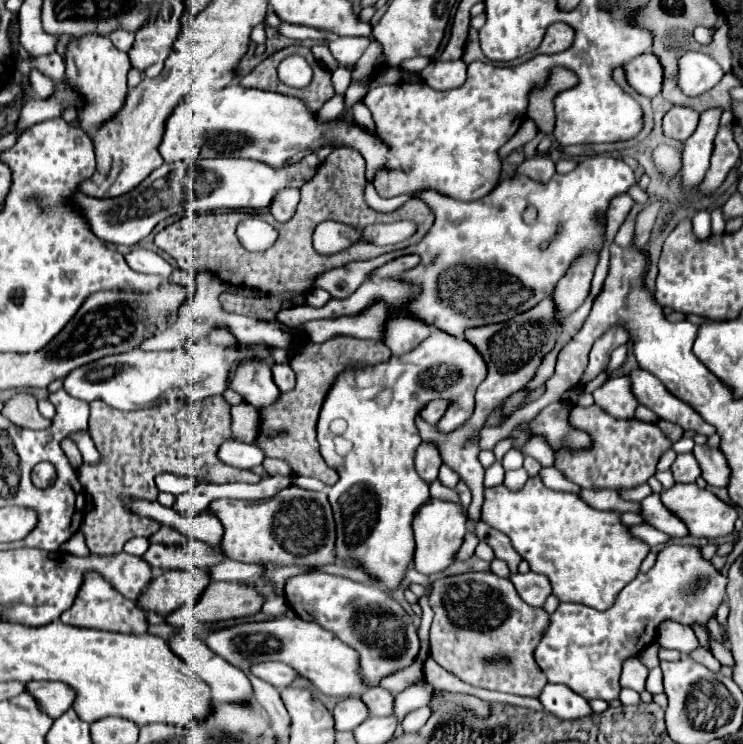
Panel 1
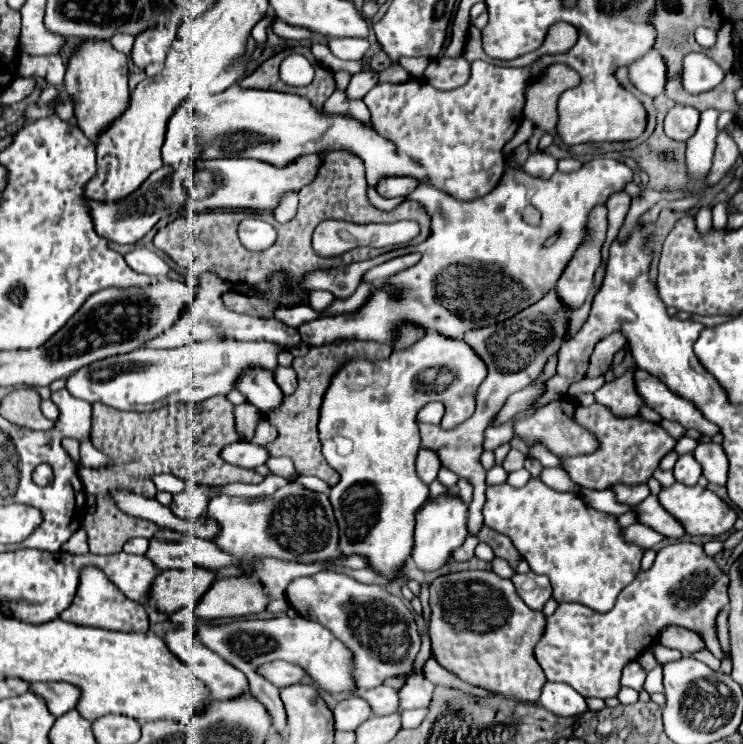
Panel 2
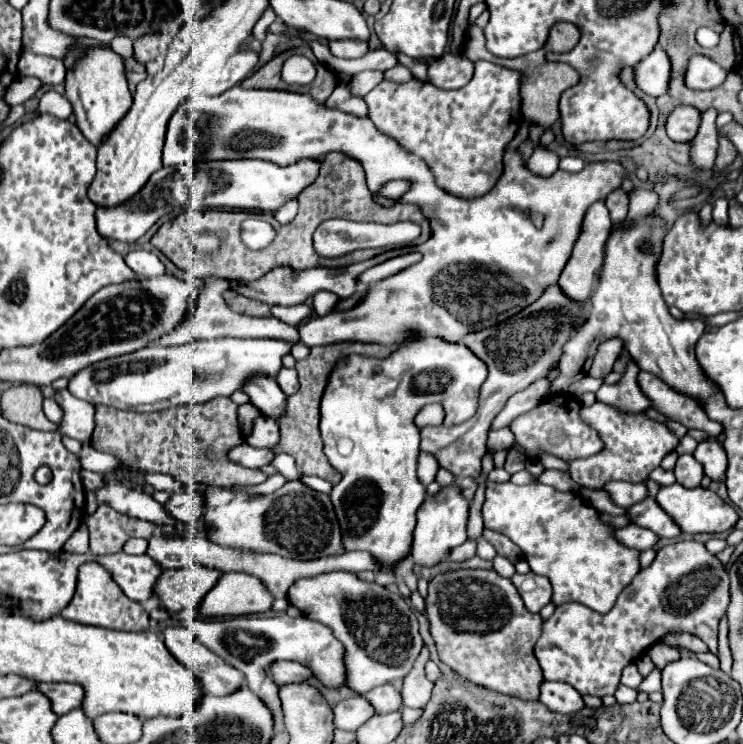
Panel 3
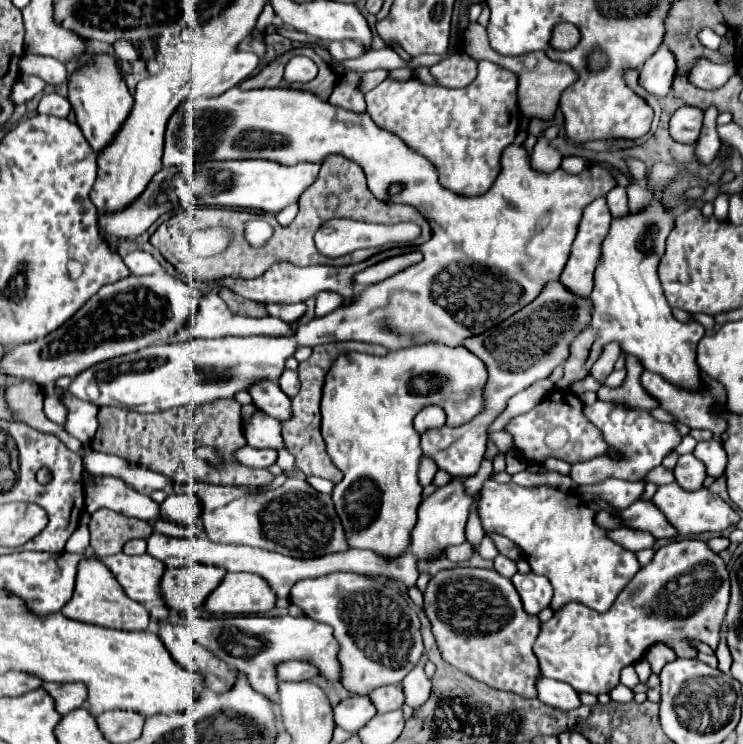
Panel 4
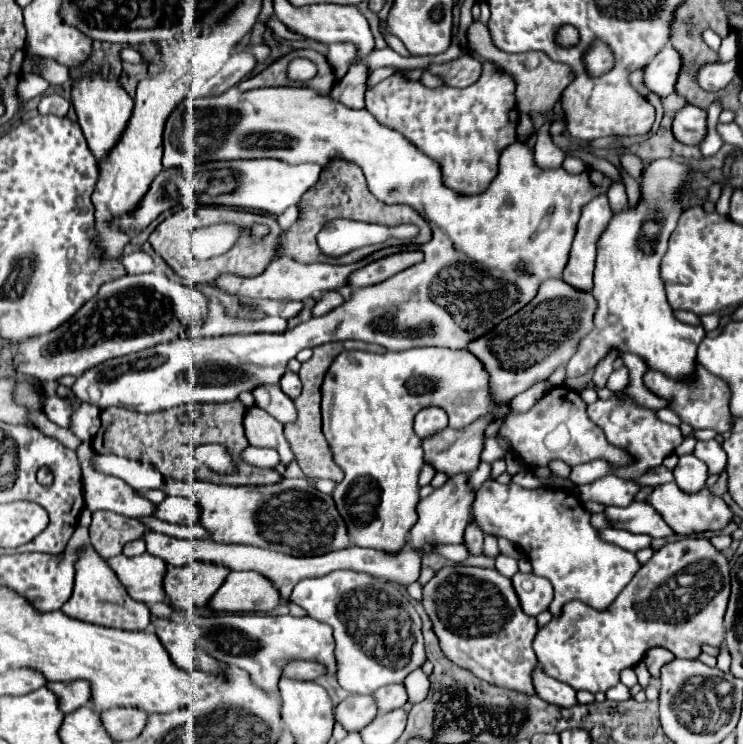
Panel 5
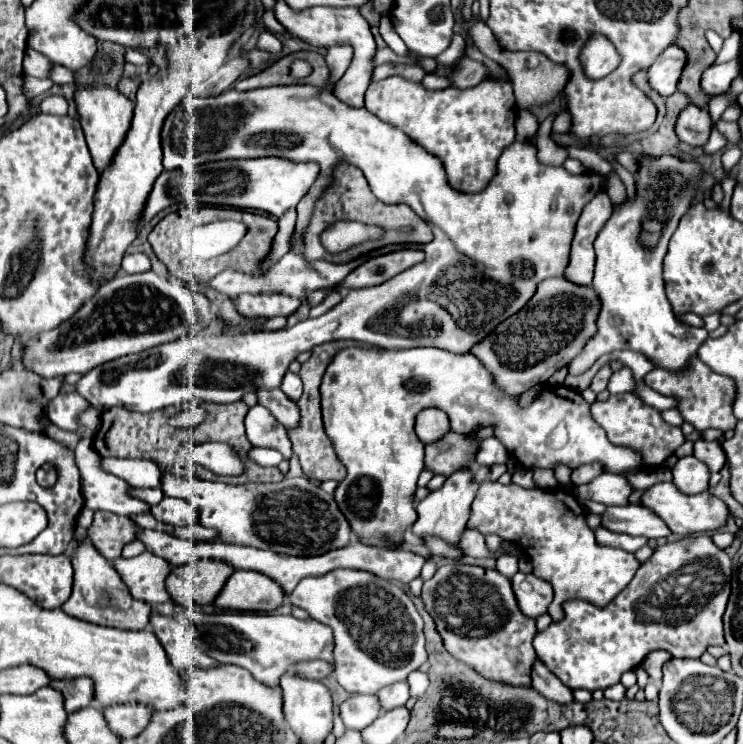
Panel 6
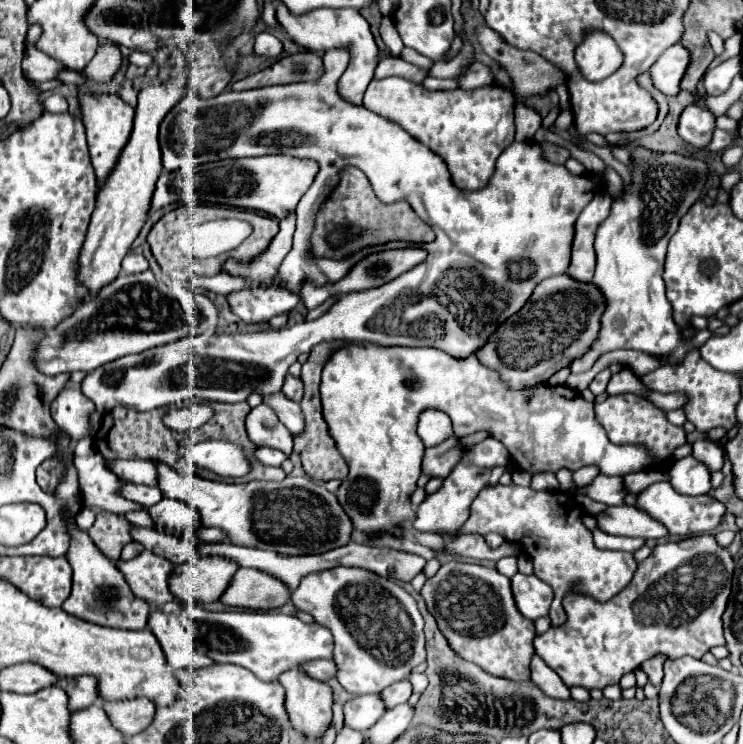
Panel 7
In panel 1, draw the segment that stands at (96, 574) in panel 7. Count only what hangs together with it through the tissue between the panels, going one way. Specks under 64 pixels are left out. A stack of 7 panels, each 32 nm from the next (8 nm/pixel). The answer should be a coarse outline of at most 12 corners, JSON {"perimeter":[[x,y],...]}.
{"perimeter":[[86,572],[64,624],[144,634],[146,612]]}

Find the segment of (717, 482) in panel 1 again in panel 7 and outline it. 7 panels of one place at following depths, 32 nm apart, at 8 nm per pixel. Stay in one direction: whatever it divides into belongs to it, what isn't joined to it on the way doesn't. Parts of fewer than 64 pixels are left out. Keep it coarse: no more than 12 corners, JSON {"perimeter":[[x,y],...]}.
{"perimeter":[[698,438],[692,456],[712,472],[724,464],[724,452],[716,442]]}

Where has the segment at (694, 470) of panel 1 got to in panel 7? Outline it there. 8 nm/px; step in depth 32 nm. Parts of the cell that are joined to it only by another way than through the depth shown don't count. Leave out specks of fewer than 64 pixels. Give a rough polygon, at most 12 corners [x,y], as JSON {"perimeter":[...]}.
{"perimeter":[[696,458],[676,460],[670,484],[676,492],[710,492],[710,472]]}

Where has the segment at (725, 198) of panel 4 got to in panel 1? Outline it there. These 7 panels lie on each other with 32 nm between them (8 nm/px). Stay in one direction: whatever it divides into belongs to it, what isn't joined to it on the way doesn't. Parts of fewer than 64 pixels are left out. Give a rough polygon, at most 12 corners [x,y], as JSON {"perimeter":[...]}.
{"perimeter":[[722,206],[711,212],[711,233],[722,234],[726,221]]}

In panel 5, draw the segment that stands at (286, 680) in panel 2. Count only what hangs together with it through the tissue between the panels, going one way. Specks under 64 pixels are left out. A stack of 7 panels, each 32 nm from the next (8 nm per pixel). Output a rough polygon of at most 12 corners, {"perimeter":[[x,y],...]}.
{"perimeter":[[292,662],[282,676],[316,680],[326,674],[320,662]]}

